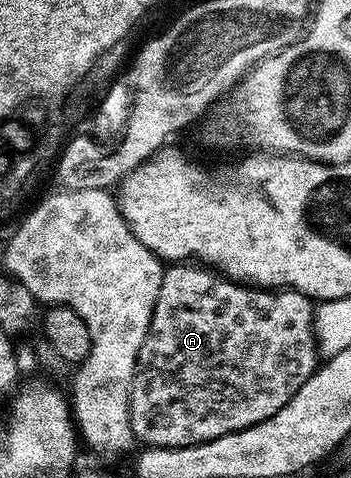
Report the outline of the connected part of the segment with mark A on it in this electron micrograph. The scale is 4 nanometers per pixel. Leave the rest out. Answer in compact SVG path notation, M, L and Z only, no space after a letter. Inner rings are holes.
M195 261L171 264L162 277L158 301L136 362L130 389L132 434L150 447L185 447L214 441L226 433L274 417L318 366L314 303L291 289L265 289L237 283Z

